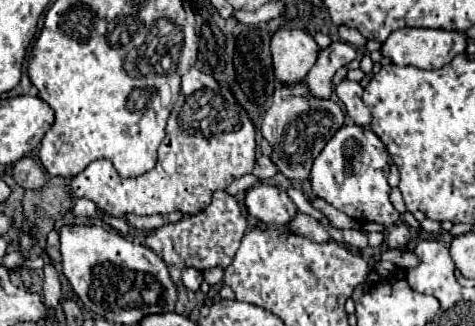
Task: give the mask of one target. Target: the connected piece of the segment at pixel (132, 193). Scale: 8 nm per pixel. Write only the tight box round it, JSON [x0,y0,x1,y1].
[71,67,255,217]

